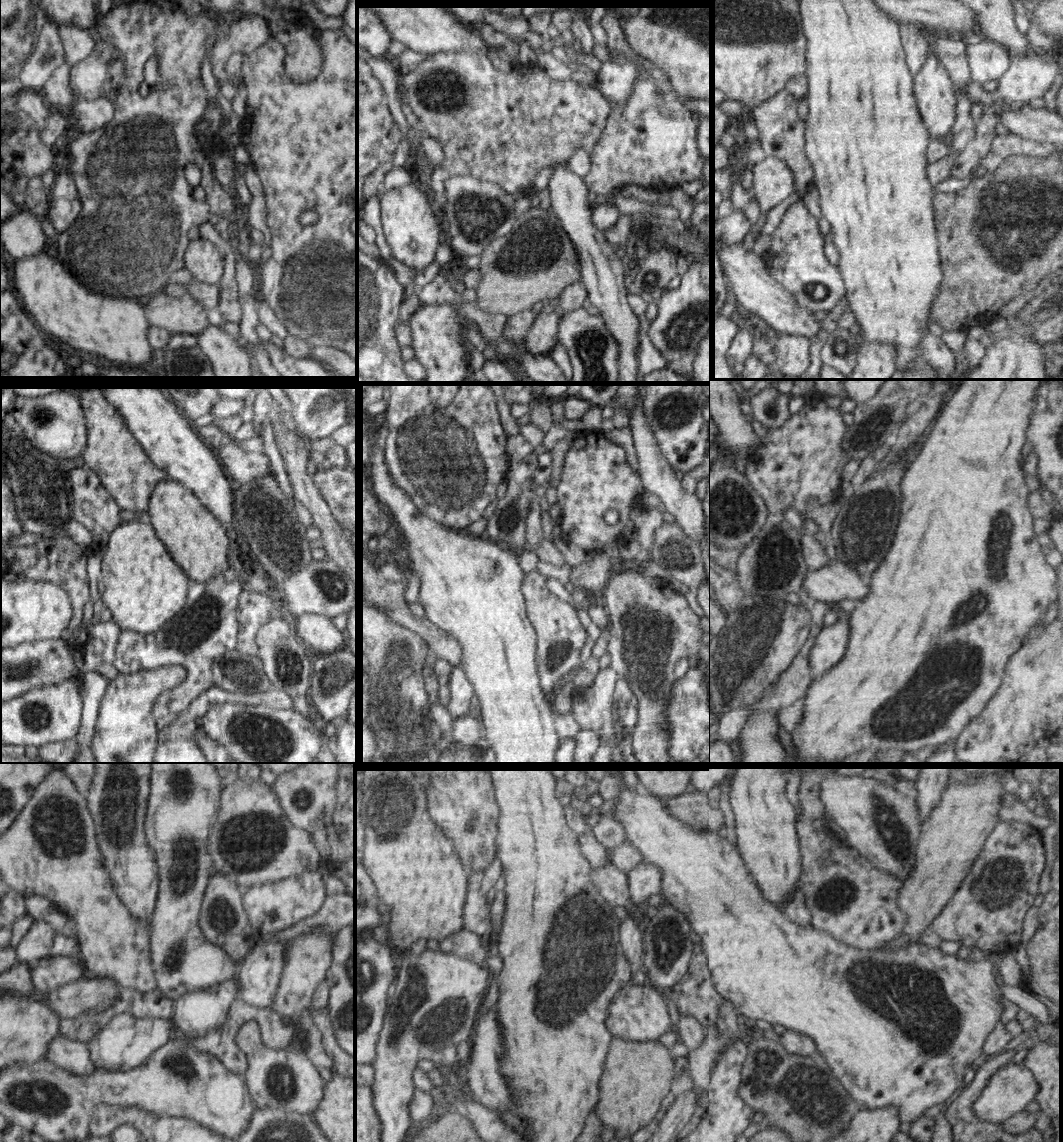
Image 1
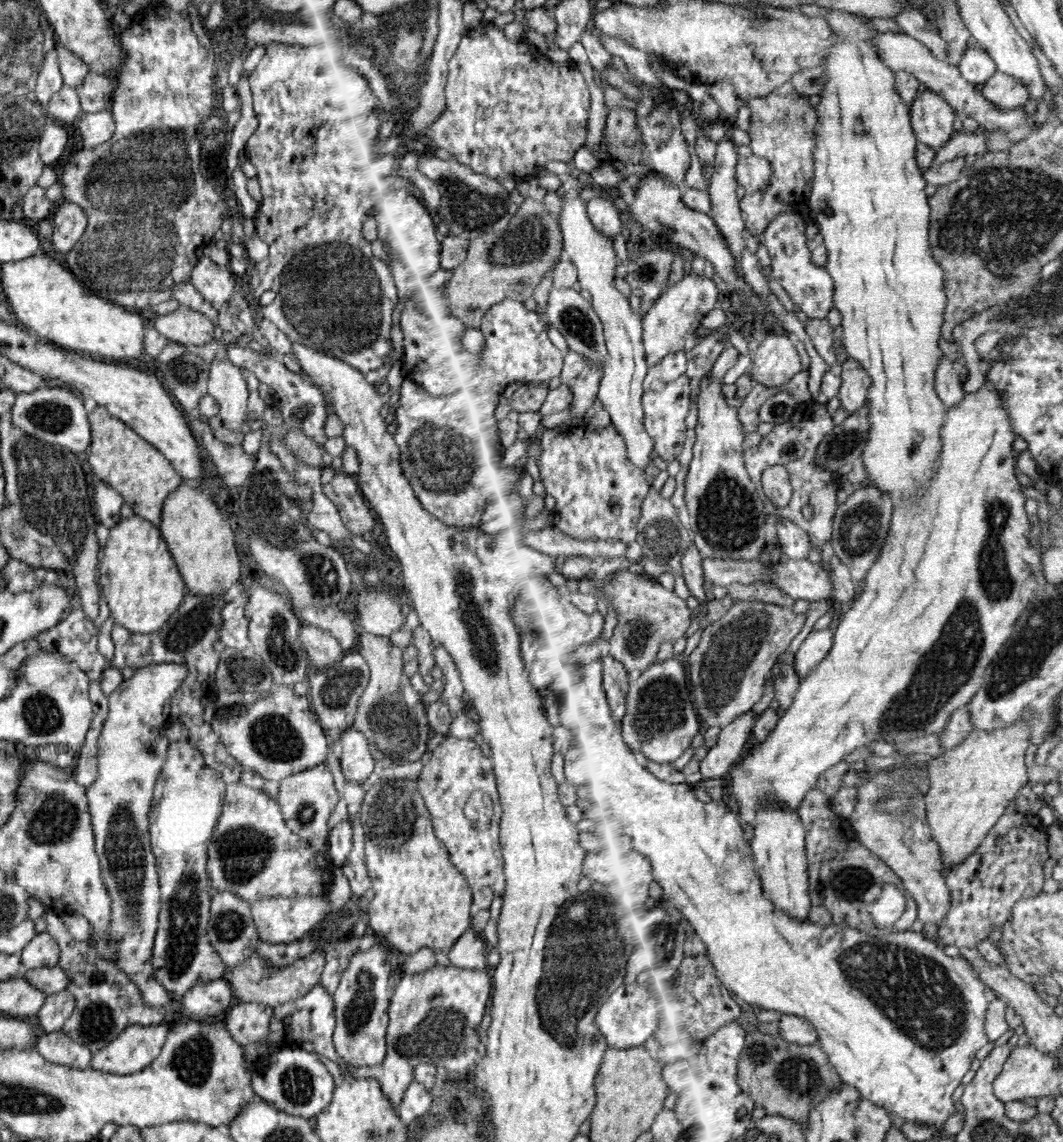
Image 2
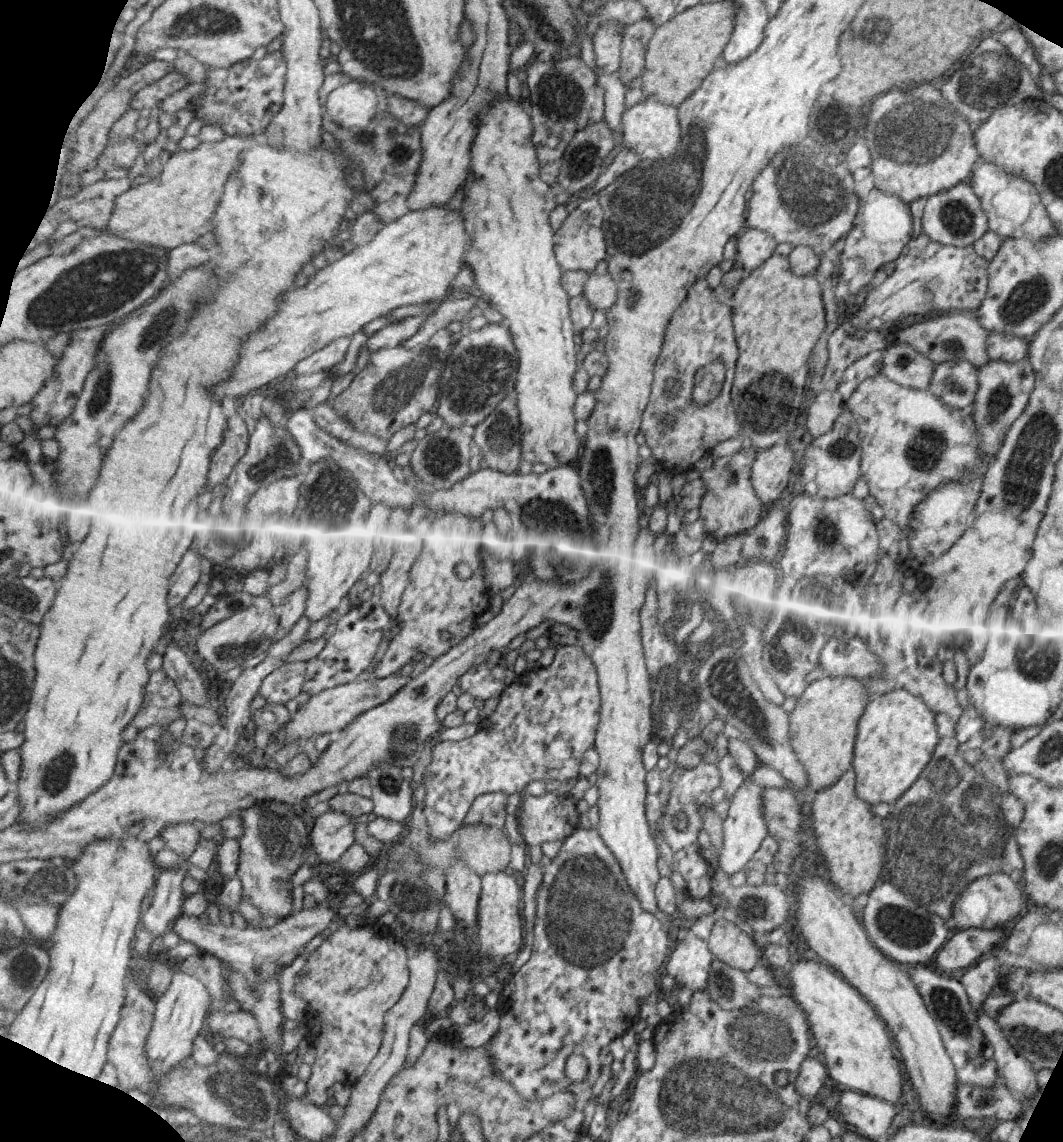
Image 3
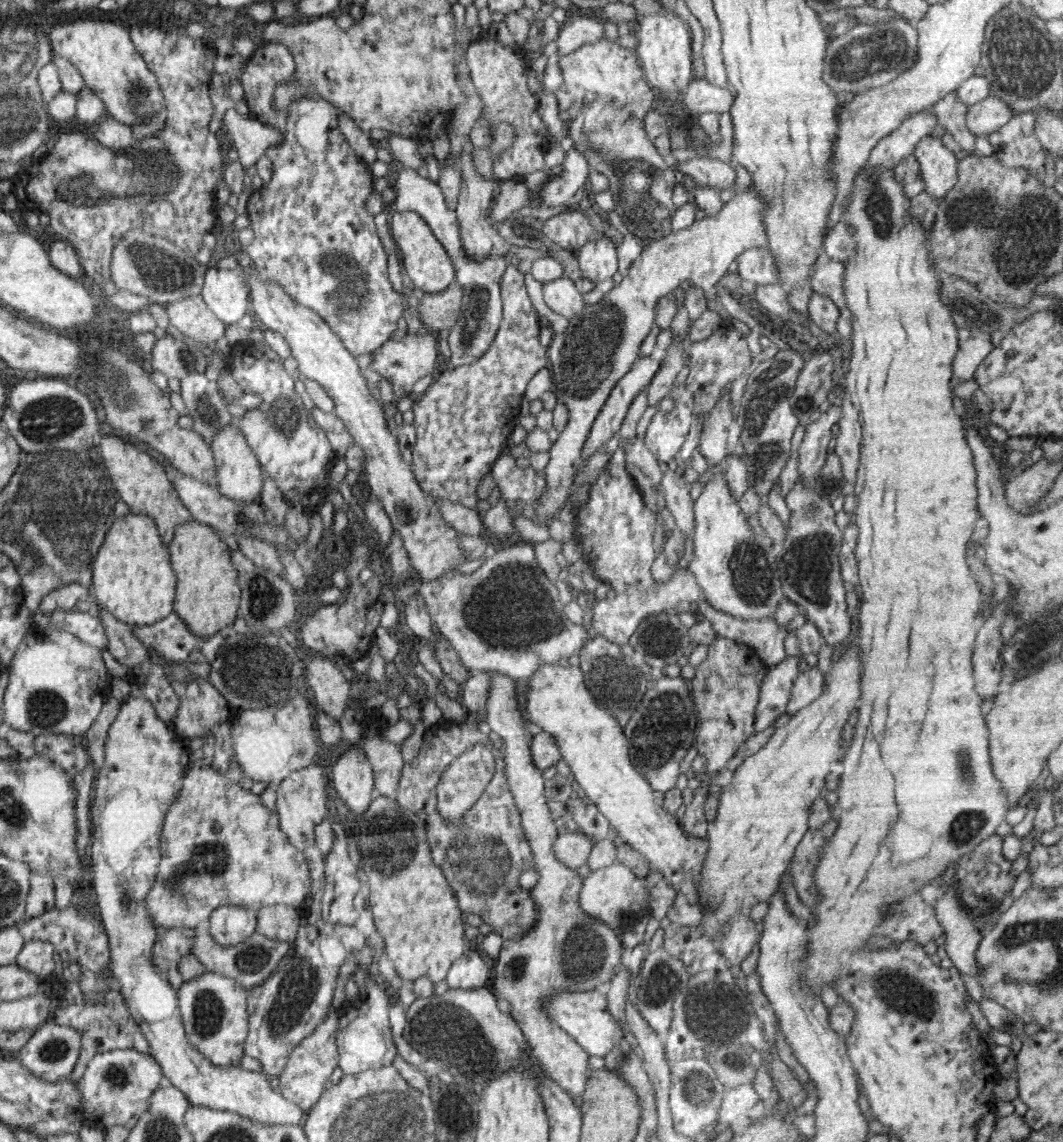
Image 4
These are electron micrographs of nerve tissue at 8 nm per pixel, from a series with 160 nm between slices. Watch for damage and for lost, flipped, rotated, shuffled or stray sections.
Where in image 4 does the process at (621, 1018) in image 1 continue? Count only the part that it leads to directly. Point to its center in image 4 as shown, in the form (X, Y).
(584, 1015)

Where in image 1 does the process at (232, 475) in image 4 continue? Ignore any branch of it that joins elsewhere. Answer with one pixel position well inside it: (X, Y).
(231, 363)

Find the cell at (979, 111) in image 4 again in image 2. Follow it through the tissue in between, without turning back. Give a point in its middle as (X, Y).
(1007, 92)

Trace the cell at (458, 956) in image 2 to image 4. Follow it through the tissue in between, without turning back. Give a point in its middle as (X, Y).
(470, 973)

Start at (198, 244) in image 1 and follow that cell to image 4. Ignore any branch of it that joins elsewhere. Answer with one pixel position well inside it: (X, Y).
(225, 291)

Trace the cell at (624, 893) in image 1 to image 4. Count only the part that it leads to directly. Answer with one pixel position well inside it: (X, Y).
(573, 849)

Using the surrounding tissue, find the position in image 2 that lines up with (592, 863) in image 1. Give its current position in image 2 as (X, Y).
(593, 860)

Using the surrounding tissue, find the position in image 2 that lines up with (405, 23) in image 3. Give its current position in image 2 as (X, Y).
(878, 1004)

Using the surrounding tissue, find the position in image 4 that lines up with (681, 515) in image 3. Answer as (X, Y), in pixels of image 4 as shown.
(417, 688)

